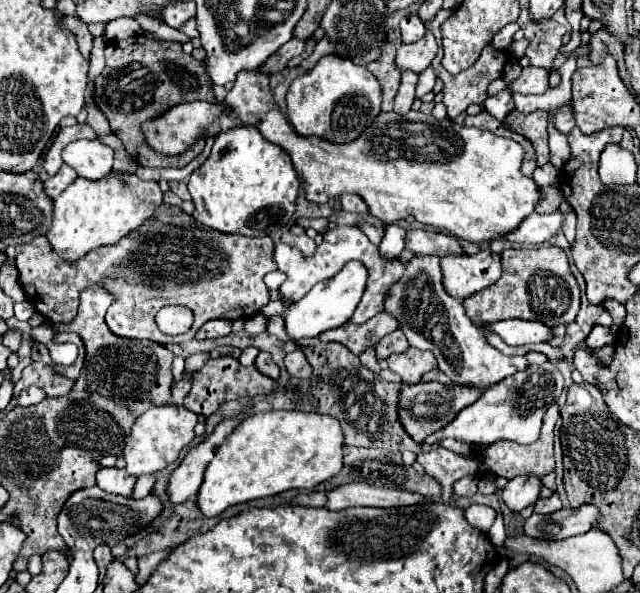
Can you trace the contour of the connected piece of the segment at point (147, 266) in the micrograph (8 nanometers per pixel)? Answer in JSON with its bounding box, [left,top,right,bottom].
[16,204,276,346]

